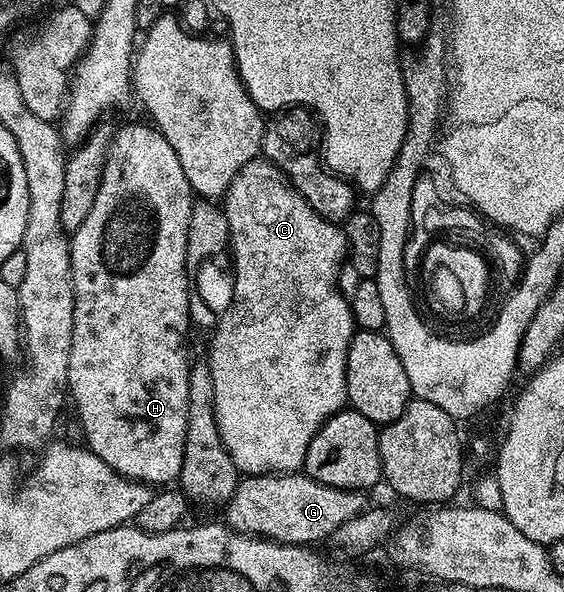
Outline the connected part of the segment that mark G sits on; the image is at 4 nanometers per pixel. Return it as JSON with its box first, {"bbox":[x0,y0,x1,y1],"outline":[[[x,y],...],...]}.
{"bbox":[225,472,368,546],"outline":[[[306,472],[278,475],[247,475],[225,503],[226,524],[241,532],[282,541],[284,545],[310,546],[310,541],[330,538],[331,533],[368,508],[364,494],[357,489],[338,489],[317,483]]]}

